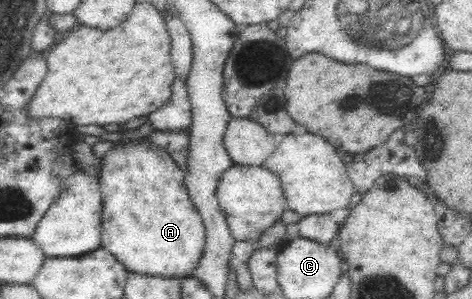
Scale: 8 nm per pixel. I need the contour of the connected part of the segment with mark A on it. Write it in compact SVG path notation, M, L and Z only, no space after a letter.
M146 138L116 145L102 160L98 177L104 212L102 248L112 252L128 272L177 279L190 276L199 265L205 247L205 227L189 198L185 174L166 151Z

